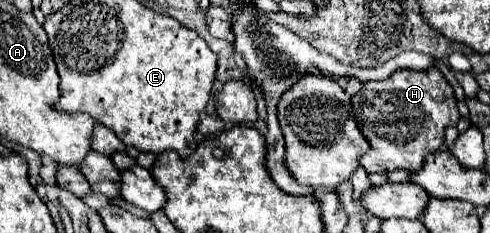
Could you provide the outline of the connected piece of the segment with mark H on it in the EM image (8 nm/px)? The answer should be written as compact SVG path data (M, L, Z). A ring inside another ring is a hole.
M435 67L425 71L403 69L395 71L385 81L363 83L361 91L355 93L351 101L359 129L371 143L371 151L359 159L369 173L391 173L395 169L409 169L411 173L421 171L425 157L441 151L445 129L457 127L461 119L453 87Z

